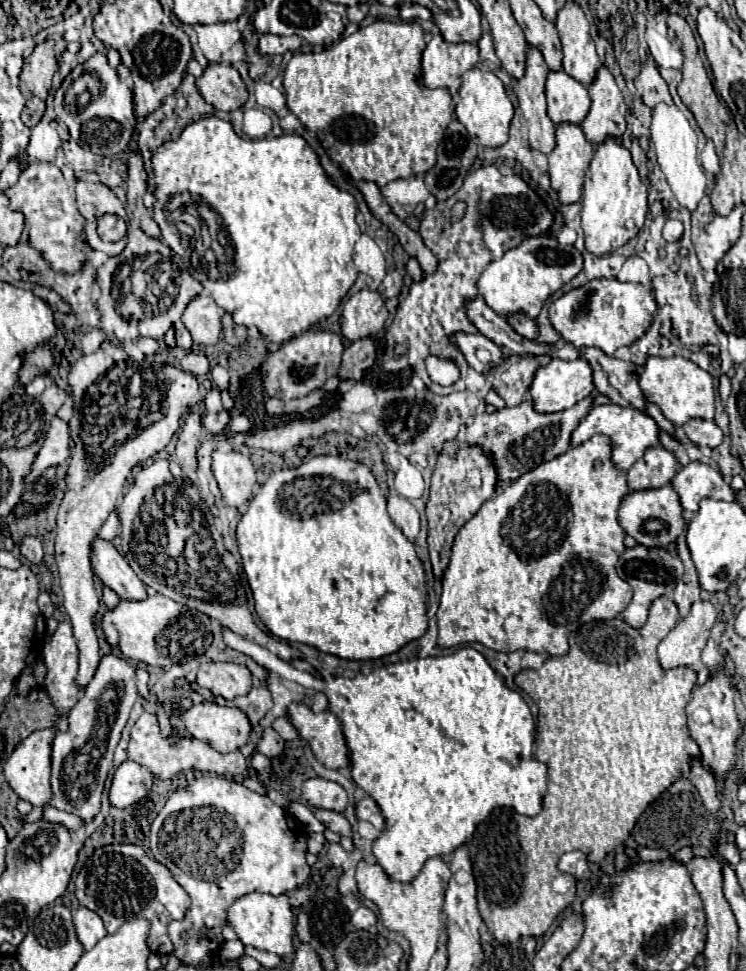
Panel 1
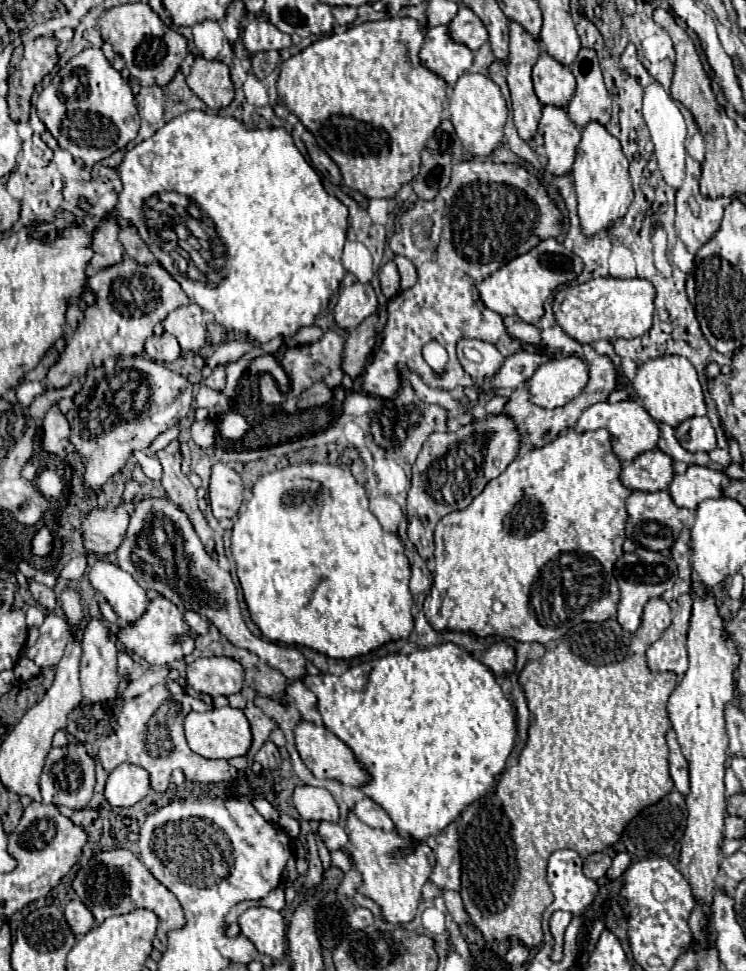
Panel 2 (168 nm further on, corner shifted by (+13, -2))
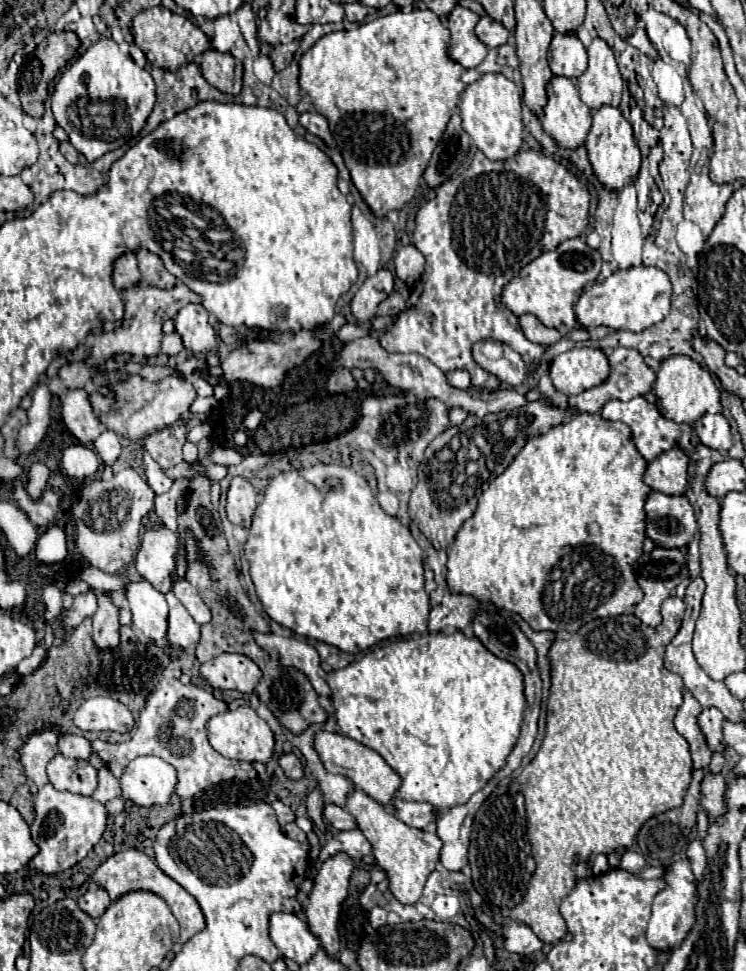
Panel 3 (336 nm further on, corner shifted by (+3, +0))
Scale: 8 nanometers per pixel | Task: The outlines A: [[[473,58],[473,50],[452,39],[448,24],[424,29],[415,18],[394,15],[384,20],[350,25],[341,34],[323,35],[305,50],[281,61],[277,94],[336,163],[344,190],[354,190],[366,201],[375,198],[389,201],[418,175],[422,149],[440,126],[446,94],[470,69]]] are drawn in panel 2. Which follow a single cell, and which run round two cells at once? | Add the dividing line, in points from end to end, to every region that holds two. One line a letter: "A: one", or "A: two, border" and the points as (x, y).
A: two, border (425, 29), (424, 41), (419, 50), (419, 59), (424, 65), (435, 72), (449, 89)

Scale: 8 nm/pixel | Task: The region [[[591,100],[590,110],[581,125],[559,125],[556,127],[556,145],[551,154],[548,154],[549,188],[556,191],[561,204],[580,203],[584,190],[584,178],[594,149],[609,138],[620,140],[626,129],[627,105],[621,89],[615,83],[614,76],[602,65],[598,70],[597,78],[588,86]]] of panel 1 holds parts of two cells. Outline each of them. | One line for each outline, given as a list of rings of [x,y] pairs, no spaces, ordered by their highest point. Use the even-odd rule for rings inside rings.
[[[602,65],[597,78],[588,86],[590,110],[581,122],[587,142],[596,148],[609,138],[620,140],[626,129],[627,105],[614,76]]]
[[[559,125],[556,127],[556,145],[551,154],[548,154],[549,188],[556,191],[561,204],[580,203],[584,190],[584,178],[591,160],[593,159],[594,145],[587,142],[580,125]]]

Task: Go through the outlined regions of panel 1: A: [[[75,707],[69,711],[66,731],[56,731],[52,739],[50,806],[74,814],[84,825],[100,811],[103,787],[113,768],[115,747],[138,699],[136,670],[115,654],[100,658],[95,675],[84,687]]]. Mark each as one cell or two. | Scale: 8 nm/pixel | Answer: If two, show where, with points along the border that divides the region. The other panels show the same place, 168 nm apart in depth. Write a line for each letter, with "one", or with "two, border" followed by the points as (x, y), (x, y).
A: one

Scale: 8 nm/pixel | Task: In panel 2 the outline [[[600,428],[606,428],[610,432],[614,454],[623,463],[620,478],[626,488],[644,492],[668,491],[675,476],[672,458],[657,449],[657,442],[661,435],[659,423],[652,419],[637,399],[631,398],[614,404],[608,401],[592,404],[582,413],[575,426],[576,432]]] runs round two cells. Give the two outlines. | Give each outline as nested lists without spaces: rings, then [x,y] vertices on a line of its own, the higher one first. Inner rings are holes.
[[[635,398],[614,404],[608,401],[592,404],[582,413],[575,426],[576,432],[593,431],[600,428],[606,428],[610,432],[614,454],[622,463],[630,463],[642,453],[657,449],[657,442],[661,435],[659,423],[652,419],[652,416]]]
[[[660,449],[642,453],[630,463],[623,463],[622,484],[633,491],[668,491],[675,476],[673,461]]]

